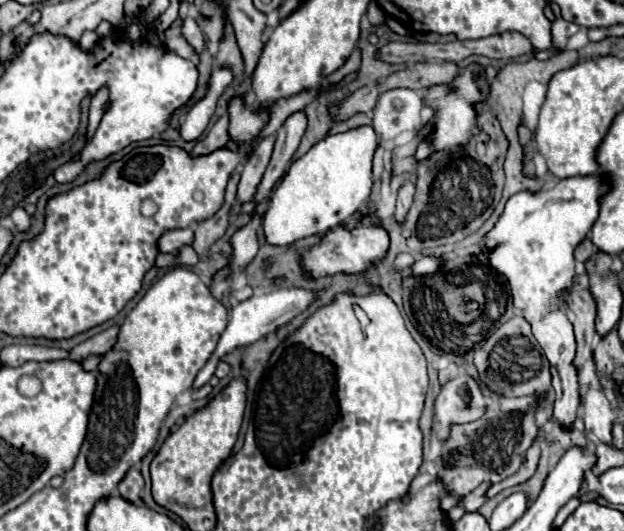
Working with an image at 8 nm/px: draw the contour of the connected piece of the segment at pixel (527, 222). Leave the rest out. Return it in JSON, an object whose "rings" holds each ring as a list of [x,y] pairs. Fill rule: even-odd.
{"rings":[[[598,177],[560,179],[548,191],[520,191],[506,201],[504,213],[480,241],[476,257],[506,275],[514,307],[528,319],[532,333],[552,365],[554,417],[566,427],[574,421],[578,409],[578,373],[572,365],[576,343],[572,323],[564,311],[564,297],[574,279],[574,249],[586,239],[596,217],[598,197],[608,191],[608,183]],[[496,241],[494,247],[488,243]]]}

